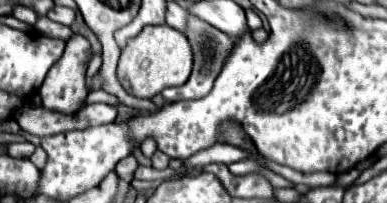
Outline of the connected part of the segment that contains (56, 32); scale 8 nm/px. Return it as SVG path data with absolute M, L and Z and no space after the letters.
M41 16L39 18L39 26L43 26L43 34L45 36L51 36L51 38L61 38L61 40L71 40L73 38L73 32L69 26L63 26L63 24L57 24L53 20L49 20L47 16Z

